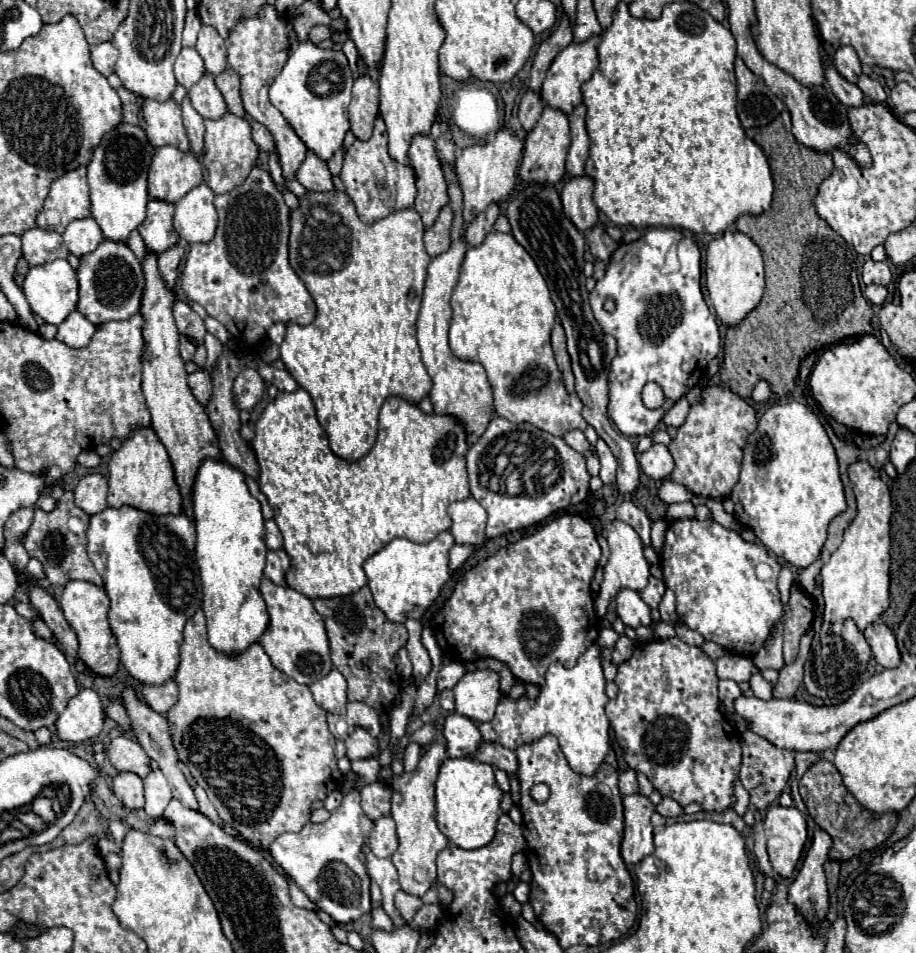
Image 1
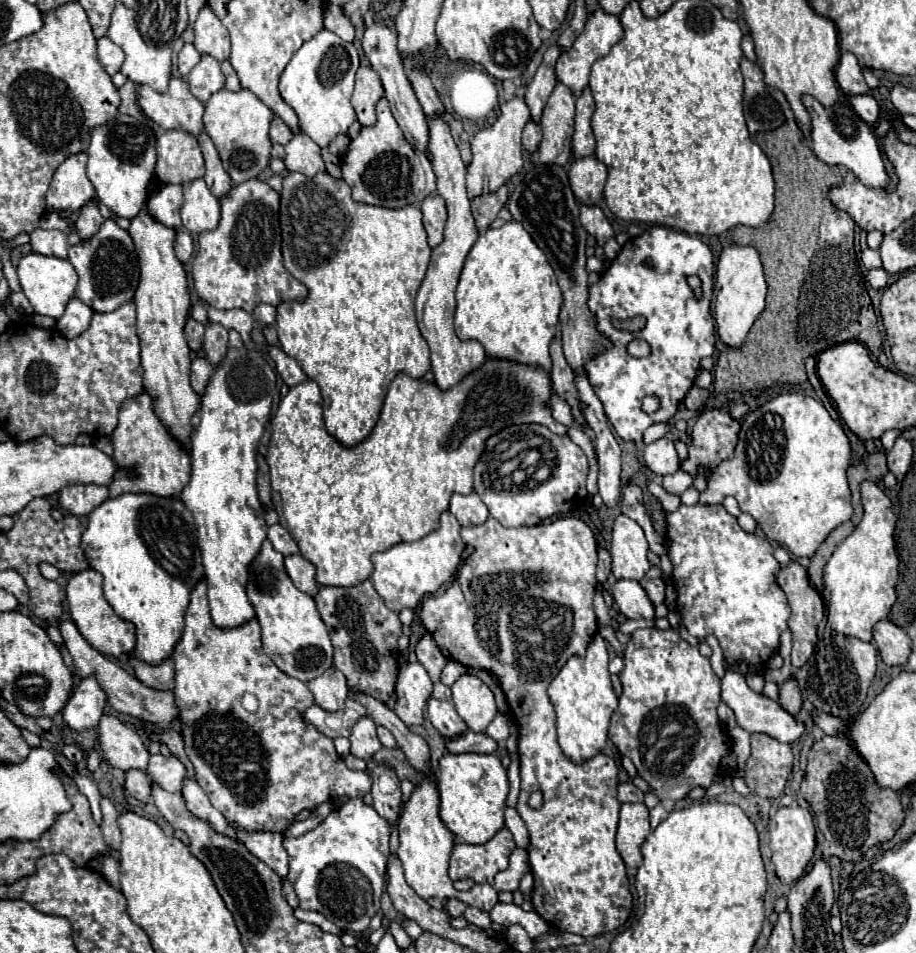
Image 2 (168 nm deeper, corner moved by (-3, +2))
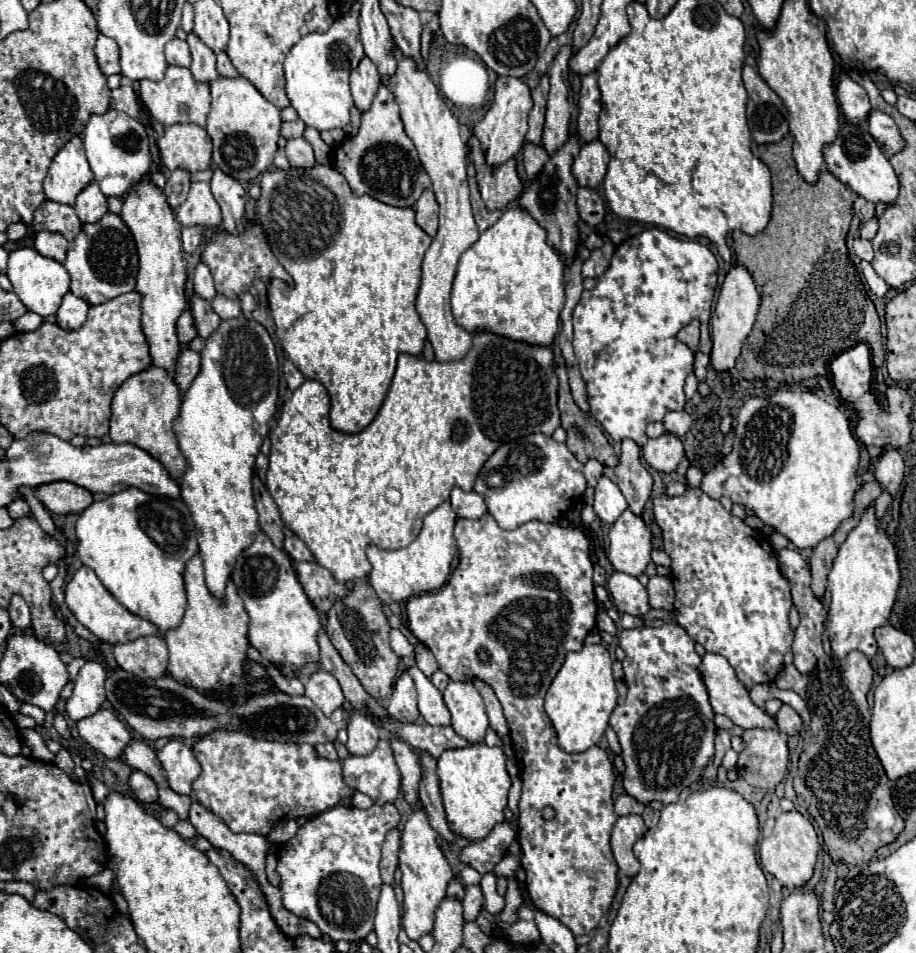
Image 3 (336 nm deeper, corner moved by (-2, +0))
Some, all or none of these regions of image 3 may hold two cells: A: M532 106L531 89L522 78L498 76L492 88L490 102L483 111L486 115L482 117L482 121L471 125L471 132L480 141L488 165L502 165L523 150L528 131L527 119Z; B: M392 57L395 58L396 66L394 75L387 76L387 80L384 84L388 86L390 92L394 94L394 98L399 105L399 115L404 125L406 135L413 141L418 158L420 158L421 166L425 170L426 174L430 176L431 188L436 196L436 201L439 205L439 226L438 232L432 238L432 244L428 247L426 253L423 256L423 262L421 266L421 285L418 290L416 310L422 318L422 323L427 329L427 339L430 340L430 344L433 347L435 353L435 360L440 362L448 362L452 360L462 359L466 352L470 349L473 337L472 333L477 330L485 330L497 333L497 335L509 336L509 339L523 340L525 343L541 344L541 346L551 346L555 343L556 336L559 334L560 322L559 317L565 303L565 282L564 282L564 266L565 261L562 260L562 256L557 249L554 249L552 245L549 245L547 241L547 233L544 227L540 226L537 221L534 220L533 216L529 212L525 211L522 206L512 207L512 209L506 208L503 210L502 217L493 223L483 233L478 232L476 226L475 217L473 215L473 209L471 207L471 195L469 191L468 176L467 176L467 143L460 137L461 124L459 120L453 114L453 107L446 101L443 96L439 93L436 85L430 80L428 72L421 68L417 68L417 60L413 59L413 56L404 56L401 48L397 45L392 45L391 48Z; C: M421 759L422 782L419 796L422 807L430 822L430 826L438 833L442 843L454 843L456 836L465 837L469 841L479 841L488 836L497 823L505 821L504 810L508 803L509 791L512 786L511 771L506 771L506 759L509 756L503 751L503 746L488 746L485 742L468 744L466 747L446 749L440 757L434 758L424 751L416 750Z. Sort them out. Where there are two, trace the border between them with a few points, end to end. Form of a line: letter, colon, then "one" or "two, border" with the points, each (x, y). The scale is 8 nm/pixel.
A: one
B: two, border (479, 233), (477, 239), (457, 261), (450, 292), (450, 307), (453, 318), (471, 333)
C: two, border (437, 758), (435, 772), (437, 774), (439, 793), (445, 817), (448, 826), (457, 835)

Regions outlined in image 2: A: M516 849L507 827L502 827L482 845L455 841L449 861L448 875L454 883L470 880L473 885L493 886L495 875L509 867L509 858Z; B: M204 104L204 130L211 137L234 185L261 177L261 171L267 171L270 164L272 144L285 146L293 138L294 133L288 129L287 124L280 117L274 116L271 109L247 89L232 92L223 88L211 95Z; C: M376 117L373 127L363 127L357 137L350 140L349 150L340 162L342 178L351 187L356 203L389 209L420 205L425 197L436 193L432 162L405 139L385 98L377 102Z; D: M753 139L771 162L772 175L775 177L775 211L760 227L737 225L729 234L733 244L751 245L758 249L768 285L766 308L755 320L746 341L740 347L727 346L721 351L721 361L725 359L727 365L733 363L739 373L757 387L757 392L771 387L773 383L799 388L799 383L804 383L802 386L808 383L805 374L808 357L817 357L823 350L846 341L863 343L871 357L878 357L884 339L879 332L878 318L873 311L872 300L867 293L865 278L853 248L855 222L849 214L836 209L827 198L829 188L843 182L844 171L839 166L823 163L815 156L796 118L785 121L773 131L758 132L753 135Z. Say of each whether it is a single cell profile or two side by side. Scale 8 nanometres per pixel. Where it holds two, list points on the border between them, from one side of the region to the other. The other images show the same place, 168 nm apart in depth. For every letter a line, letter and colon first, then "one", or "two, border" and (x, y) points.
A: one
B: two, border (274, 116), (270, 120), (268, 128), (268, 139), (271, 144)
C: one
D: one

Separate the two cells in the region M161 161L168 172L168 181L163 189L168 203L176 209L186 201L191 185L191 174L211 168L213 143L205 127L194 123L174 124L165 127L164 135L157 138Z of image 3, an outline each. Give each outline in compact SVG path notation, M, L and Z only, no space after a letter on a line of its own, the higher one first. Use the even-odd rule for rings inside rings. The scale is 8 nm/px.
M185 123L165 127L157 144L167 172L182 168L196 174L212 166L212 139L201 125Z
M182 168L168 171L168 181L166 181L163 193L165 193L166 200L173 209L178 208L180 204L186 201L190 185L191 171Z

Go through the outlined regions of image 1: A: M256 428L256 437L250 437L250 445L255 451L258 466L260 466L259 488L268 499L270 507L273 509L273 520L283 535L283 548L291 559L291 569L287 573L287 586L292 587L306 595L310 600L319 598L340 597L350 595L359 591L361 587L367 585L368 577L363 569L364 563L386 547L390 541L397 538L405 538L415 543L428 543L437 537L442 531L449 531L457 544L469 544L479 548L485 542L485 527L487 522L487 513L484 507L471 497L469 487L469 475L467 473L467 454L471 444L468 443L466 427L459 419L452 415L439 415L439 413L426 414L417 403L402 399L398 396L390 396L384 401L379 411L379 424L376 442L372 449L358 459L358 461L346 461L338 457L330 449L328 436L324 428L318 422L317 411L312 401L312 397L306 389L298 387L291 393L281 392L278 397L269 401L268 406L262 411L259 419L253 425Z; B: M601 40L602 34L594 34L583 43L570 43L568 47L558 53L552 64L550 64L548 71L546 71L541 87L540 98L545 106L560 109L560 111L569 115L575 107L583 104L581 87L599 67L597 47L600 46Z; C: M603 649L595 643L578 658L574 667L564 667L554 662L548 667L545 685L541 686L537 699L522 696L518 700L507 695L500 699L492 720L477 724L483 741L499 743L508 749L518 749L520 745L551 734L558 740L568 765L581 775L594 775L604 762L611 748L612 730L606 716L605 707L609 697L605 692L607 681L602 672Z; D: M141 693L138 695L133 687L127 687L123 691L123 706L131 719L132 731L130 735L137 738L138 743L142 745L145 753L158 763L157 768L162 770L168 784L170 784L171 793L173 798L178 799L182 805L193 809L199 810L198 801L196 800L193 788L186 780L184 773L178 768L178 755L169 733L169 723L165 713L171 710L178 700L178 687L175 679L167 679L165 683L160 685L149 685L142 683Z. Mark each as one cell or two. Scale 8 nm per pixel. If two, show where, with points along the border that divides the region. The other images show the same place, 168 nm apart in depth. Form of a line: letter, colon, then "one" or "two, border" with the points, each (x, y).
A: two, border (470, 497), (455, 500), (447, 507), (450, 519), (449, 529)
B: one
C: one
D: two, border (139, 694), (149, 706), (164, 715)

